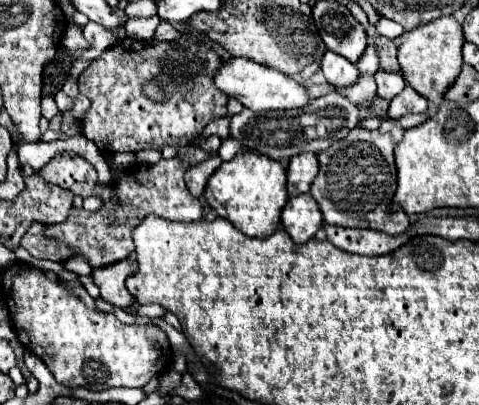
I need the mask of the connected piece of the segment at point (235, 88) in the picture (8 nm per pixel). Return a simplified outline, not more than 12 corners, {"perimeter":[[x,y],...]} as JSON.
{"perimeter":[[229,58],[213,80],[253,112],[301,108],[303,84],[249,58]]}

